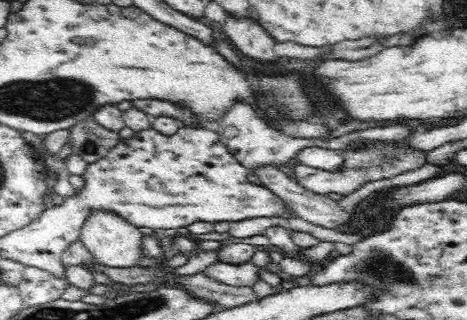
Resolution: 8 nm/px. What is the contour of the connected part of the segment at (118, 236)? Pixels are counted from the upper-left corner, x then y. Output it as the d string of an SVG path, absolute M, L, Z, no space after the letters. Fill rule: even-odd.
M95 210L86 218L82 228L81 239L87 249L95 255L99 264L111 267L127 268L135 263L143 254L143 234L139 227L133 226L129 221L123 220L117 213L108 210Z

